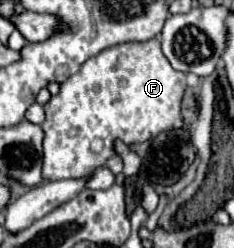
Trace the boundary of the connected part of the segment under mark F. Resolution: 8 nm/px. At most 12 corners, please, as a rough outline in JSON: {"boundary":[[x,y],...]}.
{"boundary":[[160,40],[88,58],[44,106],[42,180],[122,172],[182,128]]}

